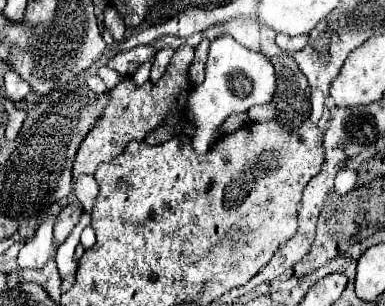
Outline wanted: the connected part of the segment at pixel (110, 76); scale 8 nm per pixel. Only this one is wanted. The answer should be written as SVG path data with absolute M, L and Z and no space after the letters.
M100 67L100 69L98 69L98 75L102 77L102 81L106 83L106 87L108 87L108 89L112 89L112 87L122 79L122 75L120 75L120 73L116 73L116 71L108 69L108 67Z

